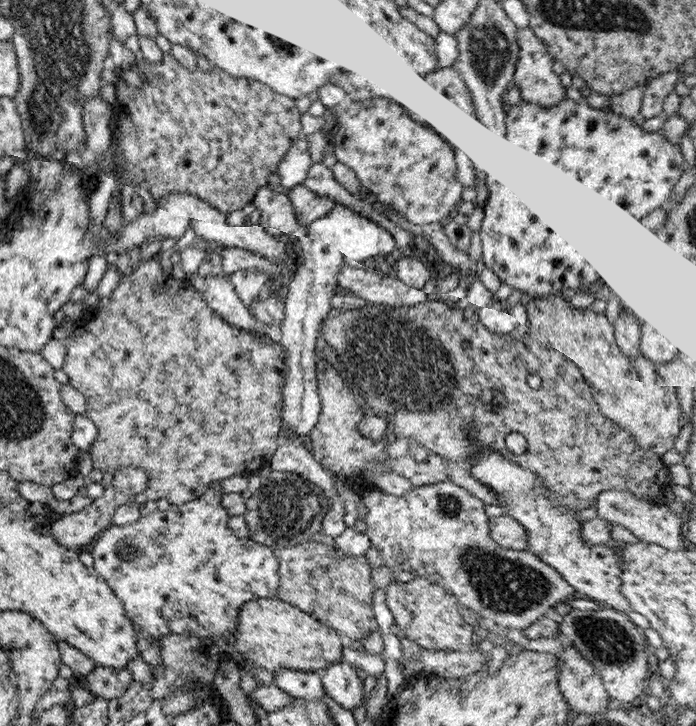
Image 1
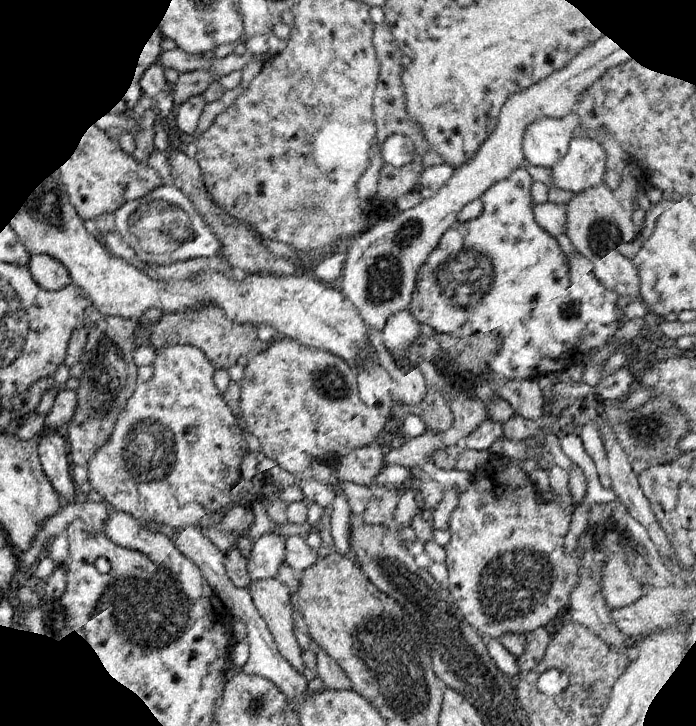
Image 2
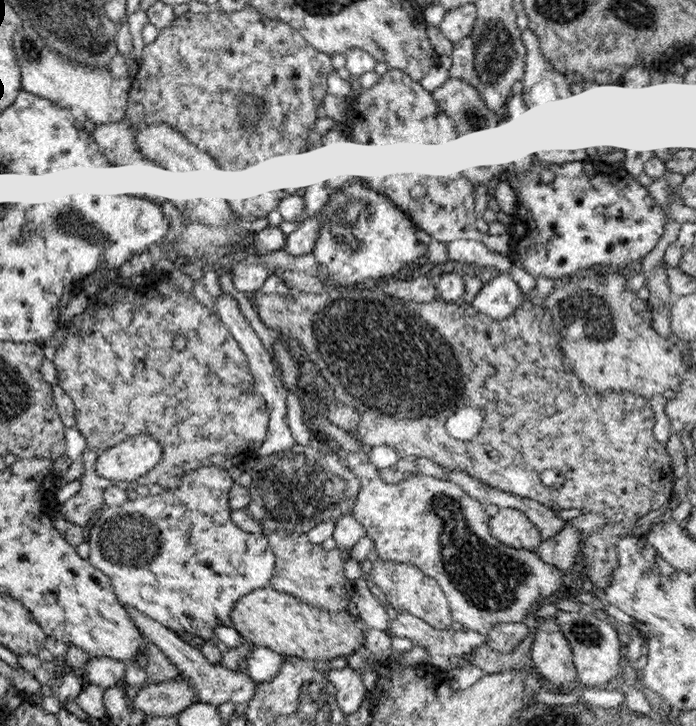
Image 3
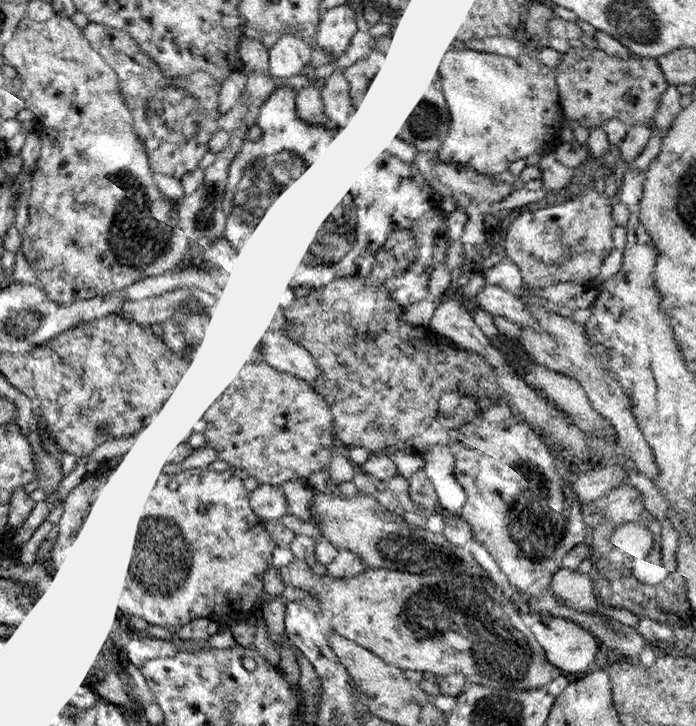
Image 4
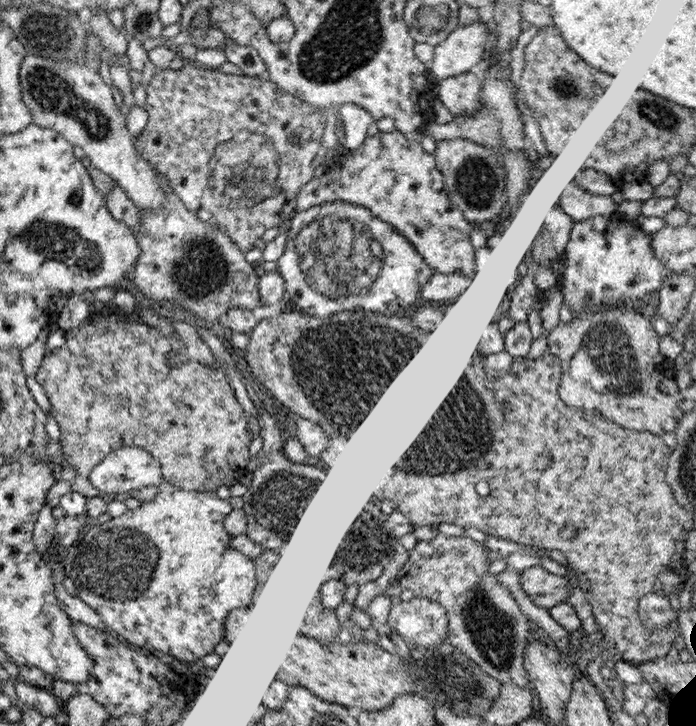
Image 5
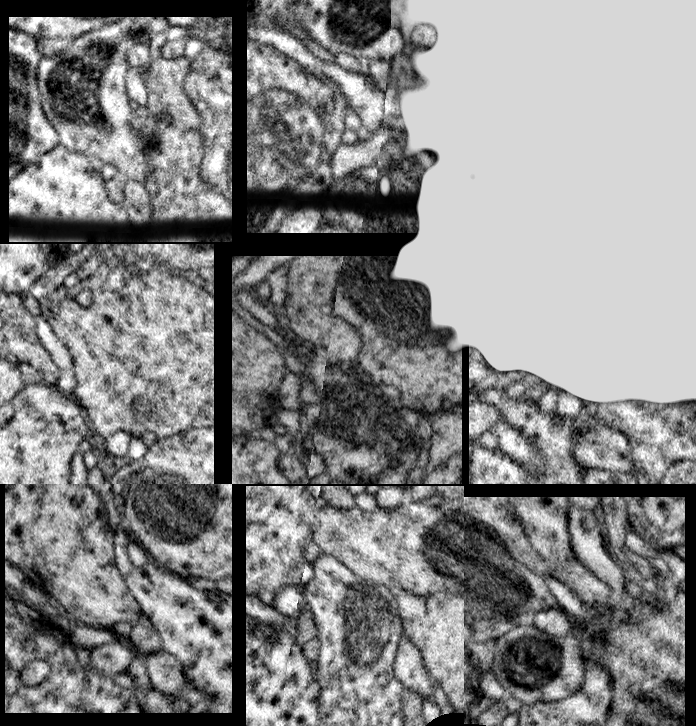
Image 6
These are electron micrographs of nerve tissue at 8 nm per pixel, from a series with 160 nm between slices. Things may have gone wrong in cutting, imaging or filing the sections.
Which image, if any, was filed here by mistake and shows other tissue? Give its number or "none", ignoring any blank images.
none

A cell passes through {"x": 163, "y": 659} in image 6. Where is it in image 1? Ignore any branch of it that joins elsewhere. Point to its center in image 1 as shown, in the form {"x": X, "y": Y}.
{"x": 107, "y": 683}

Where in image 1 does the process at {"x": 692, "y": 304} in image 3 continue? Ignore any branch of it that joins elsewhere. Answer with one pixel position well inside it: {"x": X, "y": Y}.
{"x": 659, "y": 342}

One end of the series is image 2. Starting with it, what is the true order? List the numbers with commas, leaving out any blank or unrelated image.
2, 4, 6, 5, 3, 1

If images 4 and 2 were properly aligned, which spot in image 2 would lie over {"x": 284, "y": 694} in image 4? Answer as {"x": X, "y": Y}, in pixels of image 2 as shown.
{"x": 204, "y": 624}

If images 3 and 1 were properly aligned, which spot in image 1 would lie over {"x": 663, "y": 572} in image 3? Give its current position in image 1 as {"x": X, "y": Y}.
{"x": 673, "y": 576}

